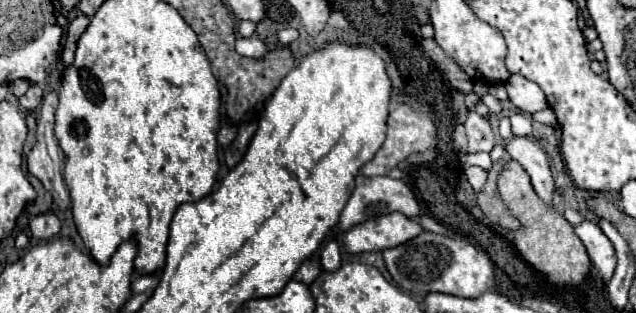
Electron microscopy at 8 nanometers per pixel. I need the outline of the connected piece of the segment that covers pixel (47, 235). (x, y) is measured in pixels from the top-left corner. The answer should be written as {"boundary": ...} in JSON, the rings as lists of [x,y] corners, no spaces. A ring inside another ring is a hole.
{"boundary":[[[39,214],[29,222],[29,228],[37,240],[51,240],[59,234],[61,222],[55,214]]]}

